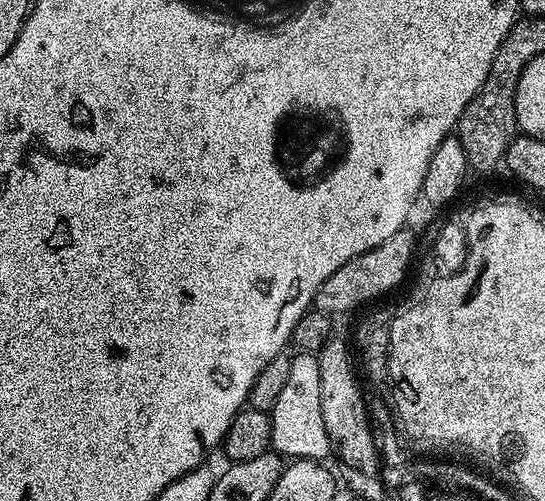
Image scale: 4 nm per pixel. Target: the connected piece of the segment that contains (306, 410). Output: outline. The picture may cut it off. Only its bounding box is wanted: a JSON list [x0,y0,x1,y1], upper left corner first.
[269,354,332,462]

